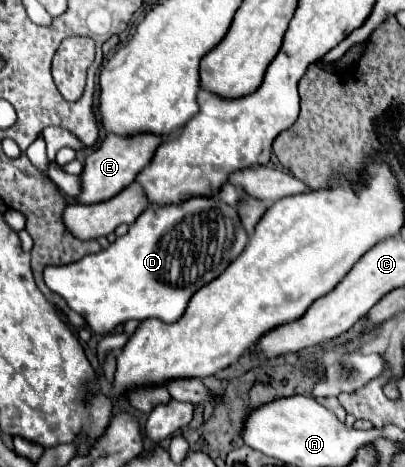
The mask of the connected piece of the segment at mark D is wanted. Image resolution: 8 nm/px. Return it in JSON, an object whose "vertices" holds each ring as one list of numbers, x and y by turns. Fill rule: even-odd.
{"vertices":[[217,196,211,198,191,198,179,206,149,206,135,224,129,226,129,232,117,238,109,248,89,254,79,262,63,266,45,266,43,278,45,284,51,284,51,290,59,294,69,308,75,308,95,334,109,334,119,324,127,320,147,320,159,318,167,324,181,318,187,308,189,298,221,276,225,268,245,250,247,234,239,222,237,210]]}

